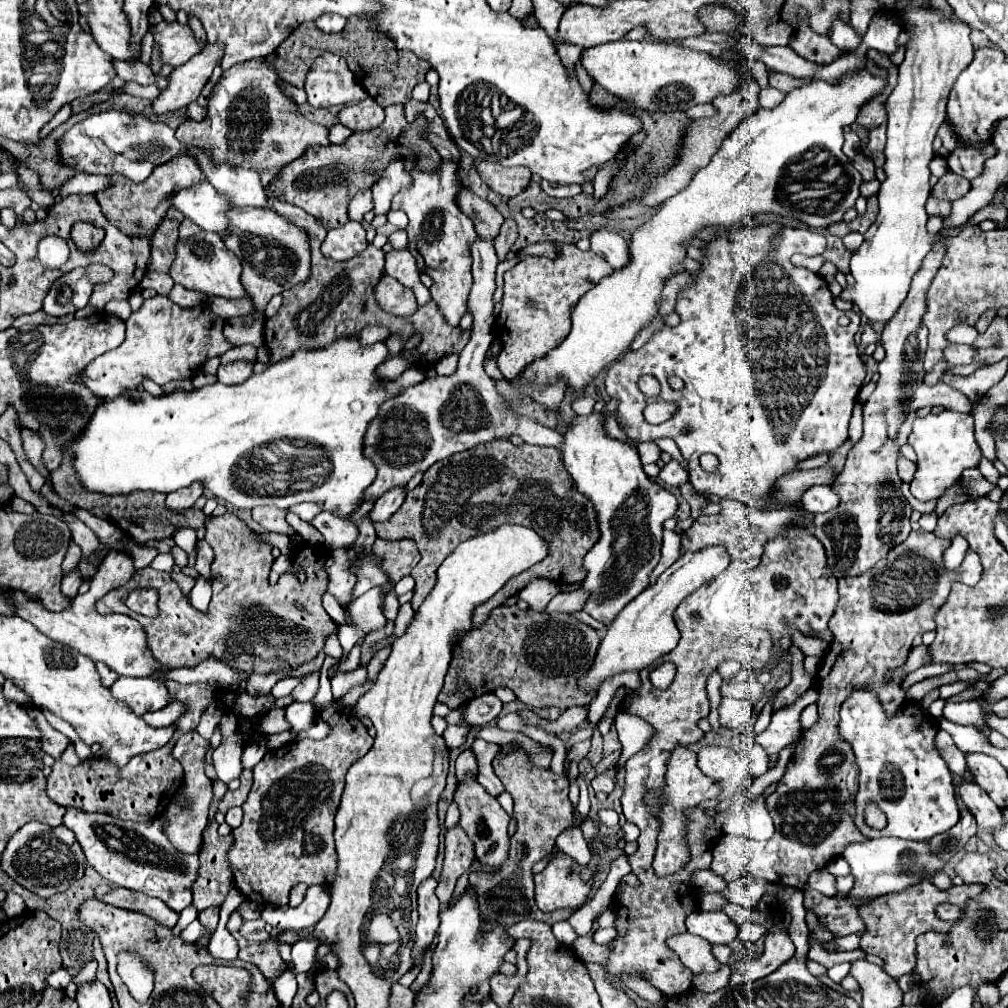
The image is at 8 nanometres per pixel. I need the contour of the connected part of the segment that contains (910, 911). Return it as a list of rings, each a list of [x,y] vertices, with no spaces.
[[[922,880],[908,890],[886,894],[882,898],[876,898],[870,904],[864,904],[859,908],[859,914],[866,924],[866,930],[860,948],[866,954],[880,956],[884,960],[884,972],[898,980],[913,971],[916,965],[916,937],[928,930],[950,930],[950,922],[942,922],[936,918],[936,904],[950,902],[956,906],[964,906],[966,900],[978,896],[982,892],[982,886],[952,886],[948,890],[938,890],[930,880]]]

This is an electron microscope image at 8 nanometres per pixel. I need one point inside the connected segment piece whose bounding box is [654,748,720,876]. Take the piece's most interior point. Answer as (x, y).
(685, 786)

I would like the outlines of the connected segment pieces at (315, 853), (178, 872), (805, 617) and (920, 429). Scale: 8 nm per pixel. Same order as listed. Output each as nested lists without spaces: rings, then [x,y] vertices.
[[[334,700],[328,708],[320,708],[320,718],[330,724],[330,734],[324,740],[296,740],[278,750],[268,750],[266,756],[254,766],[254,784],[242,806],[242,826],[232,830],[234,846],[228,852],[230,868],[234,870],[236,888],[252,902],[258,904],[288,904],[292,886],[304,882],[330,886],[336,878],[338,858],[334,850],[334,816],[340,806],[344,790],[344,774],[352,762],[366,754],[372,746],[372,736],[366,726],[354,716],[354,710]]]
[[[68,808],[64,824],[76,834],[88,864],[110,884],[160,898],[174,912],[182,912],[192,904],[192,884],[198,876],[200,858],[198,854],[182,854],[170,844],[164,832],[168,824],[164,814],[148,822],[128,822],[110,814],[88,814]]]
[[[794,528],[788,532],[788,538],[776,536],[774,542],[768,542],[758,570],[750,574],[750,588],[754,592],[752,626],[766,626],[768,632],[782,636],[788,636],[786,624],[798,628],[802,634],[826,630],[838,604],[836,578],[830,576],[826,552],[810,528]]]
[[[942,410],[940,414],[916,418],[912,424],[912,432],[908,436],[908,444],[918,454],[918,470],[914,474],[914,480],[910,482],[910,492],[914,498],[922,502],[938,500],[946,488],[958,482],[960,474],[966,468],[978,466],[982,456],[974,438],[972,414],[960,414],[952,410]]]

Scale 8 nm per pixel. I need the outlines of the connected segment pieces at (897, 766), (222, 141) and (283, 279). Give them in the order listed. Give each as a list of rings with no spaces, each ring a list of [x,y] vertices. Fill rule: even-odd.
[[[856,688],[846,702],[842,702],[838,724],[840,738],[852,746],[860,768],[854,824],[866,838],[892,836],[902,840],[928,840],[934,834],[950,830],[958,822],[954,776],[934,744],[938,722],[928,716],[930,712],[920,704],[916,710],[914,704],[910,704],[910,708],[906,704],[890,716],[870,688]],[[870,800],[888,816],[888,826],[884,830],[868,828],[864,822],[864,808]]]
[[[252,60],[252,62],[242,62],[238,66],[232,66],[222,74],[222,80],[214,88],[214,94],[208,104],[208,116],[202,122],[196,120],[182,122],[180,128],[176,130],[178,140],[192,142],[194,146],[206,150],[206,154],[214,158],[222,158],[222,162],[234,162],[234,166],[242,166],[258,172],[268,168],[278,170],[278,166],[286,166],[286,162],[292,162],[294,158],[298,158],[298,154],[304,154],[308,146],[316,146],[316,144],[330,146],[328,128],[306,120],[298,112],[296,102],[284,96],[276,82],[278,82],[278,74],[262,60]]]
[[[234,208],[230,212],[230,234],[224,240],[226,248],[232,250],[242,264],[242,286],[252,302],[252,312],[264,316],[264,308],[274,294],[286,292],[298,284],[304,284],[310,278],[310,238],[308,232],[284,216],[280,216],[274,208]]]

